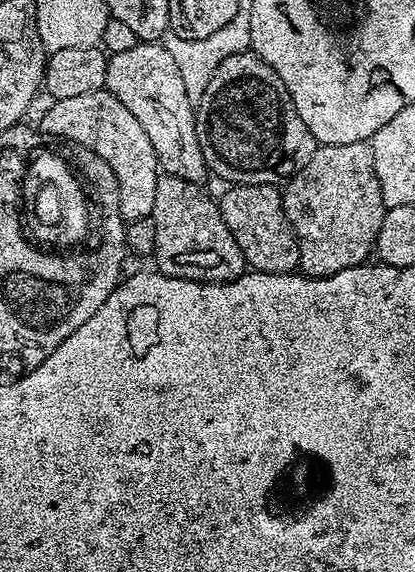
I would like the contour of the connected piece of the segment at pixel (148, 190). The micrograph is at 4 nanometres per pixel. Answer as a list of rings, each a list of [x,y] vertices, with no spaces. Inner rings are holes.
[[[107,89],[88,92],[84,96],[71,96],[69,100],[54,100],[49,104],[51,106],[47,108],[46,115],[40,123],[42,133],[49,134],[51,138],[84,144],[84,148],[92,148],[92,152],[96,152],[96,156],[100,156],[100,160],[104,160],[116,176],[120,188],[122,217],[127,222],[149,218],[152,212],[152,200],[156,200],[160,167],[156,152],[152,148],[152,140],[148,140],[148,132],[140,128],[140,120],[136,120],[136,116],[132,116],[132,112],[128,112],[128,108],[124,108],[124,104],[120,104],[120,100],[116,100],[116,96]]]

